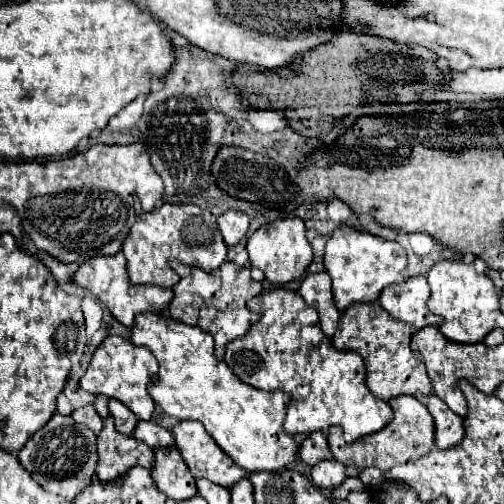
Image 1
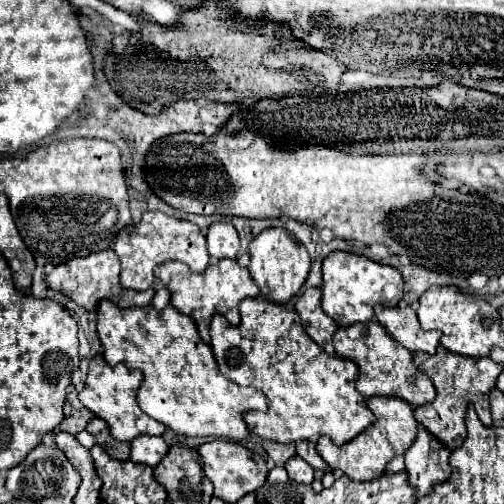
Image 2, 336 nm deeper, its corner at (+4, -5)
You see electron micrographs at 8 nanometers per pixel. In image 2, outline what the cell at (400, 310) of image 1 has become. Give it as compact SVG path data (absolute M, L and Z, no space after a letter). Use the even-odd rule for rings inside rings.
M375 307L375 319L387 329L387 333L399 341L403 347L407 347L411 353L425 351L433 355L439 347L441 331L425 331L419 325L417 313L411 307L399 309L399 307Z

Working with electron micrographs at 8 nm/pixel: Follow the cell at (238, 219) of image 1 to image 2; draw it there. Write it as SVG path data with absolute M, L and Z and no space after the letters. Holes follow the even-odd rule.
M227 221L213 223L207 233L207 249L213 259L225 259L225 257L235 259L239 251L237 229Z

